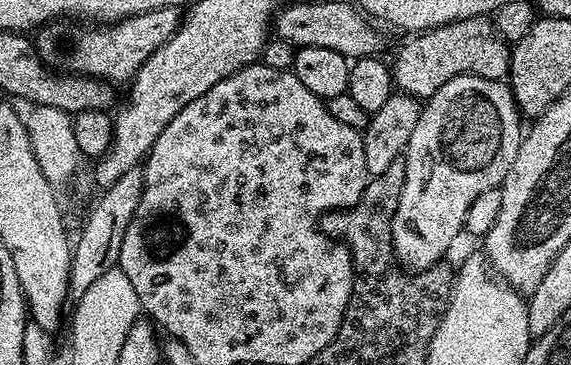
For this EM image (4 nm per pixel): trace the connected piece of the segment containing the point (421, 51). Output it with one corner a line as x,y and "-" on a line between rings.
486,16
444,23
431,31
414,34
410,43
401,47
397,60
392,60
393,81
398,92
424,101
456,75
478,75
484,79
504,80
509,73
510,44
497,34

